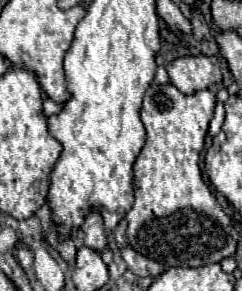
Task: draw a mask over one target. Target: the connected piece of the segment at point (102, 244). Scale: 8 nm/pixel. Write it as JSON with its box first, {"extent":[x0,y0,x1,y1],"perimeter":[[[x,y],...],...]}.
{"extent":[80,212,106,252],"perimeter":[[[92,212],[84,218],[84,224],[80,226],[80,238],[84,240],[84,246],[102,252],[106,248],[106,234],[104,234],[104,224],[102,224],[102,216],[98,212]]]}

